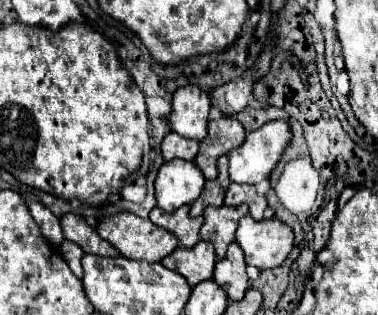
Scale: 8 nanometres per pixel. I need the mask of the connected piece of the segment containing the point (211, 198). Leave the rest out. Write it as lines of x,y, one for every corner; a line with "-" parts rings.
223,155
219,159
219,177
213,179
213,181
207,181
205,183
205,189
203,193
197,197
197,201
191,205
191,215
193,217
201,217
205,207
207,205
215,205
215,207
221,207
223,205
223,197
225,197
225,191
231,183
229,179
229,173
227,173
227,155

